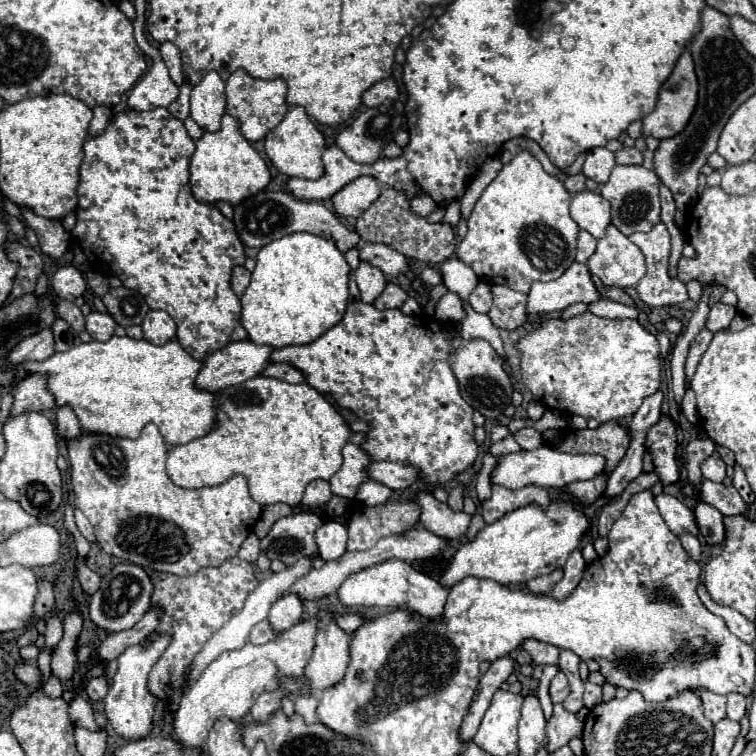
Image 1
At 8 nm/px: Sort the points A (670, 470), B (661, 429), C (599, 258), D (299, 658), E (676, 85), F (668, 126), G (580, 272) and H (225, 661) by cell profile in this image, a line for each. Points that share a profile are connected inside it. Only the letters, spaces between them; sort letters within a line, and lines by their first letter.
A B
C
D H
E F
G

